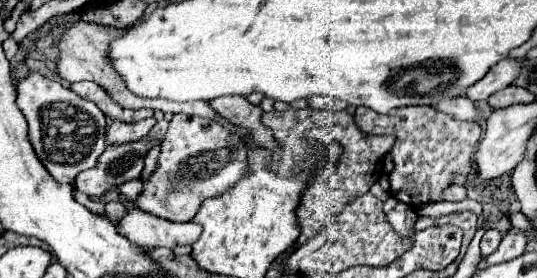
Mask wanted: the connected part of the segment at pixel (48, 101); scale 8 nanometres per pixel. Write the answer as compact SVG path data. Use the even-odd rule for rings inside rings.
M30 72L16 84L16 90L18 108L28 120L28 134L36 156L54 176L54 180L72 184L76 174L92 168L98 156L104 152L106 116L100 112L100 108L96 108L96 104L76 96L70 88L46 78L42 72Z

